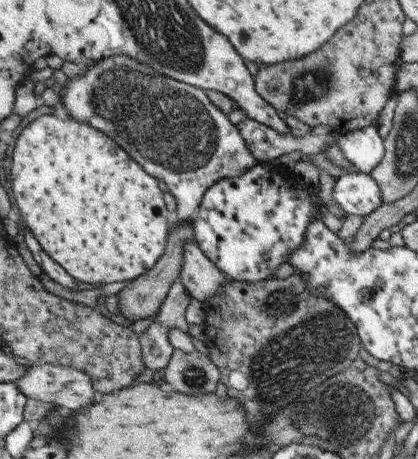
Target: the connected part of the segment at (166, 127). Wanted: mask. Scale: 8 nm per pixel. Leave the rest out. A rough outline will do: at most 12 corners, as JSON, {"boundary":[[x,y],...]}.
{"boundary":[[126,55],[60,89],[176,199],[258,161],[200,88]]}

